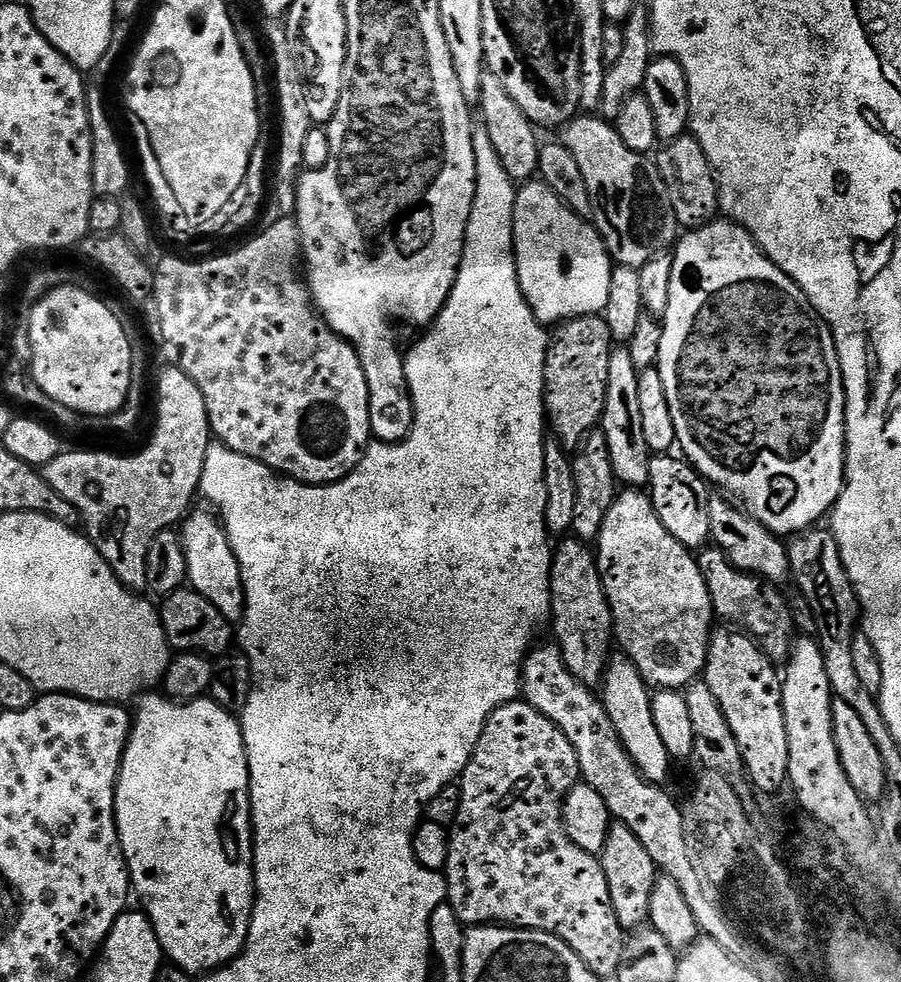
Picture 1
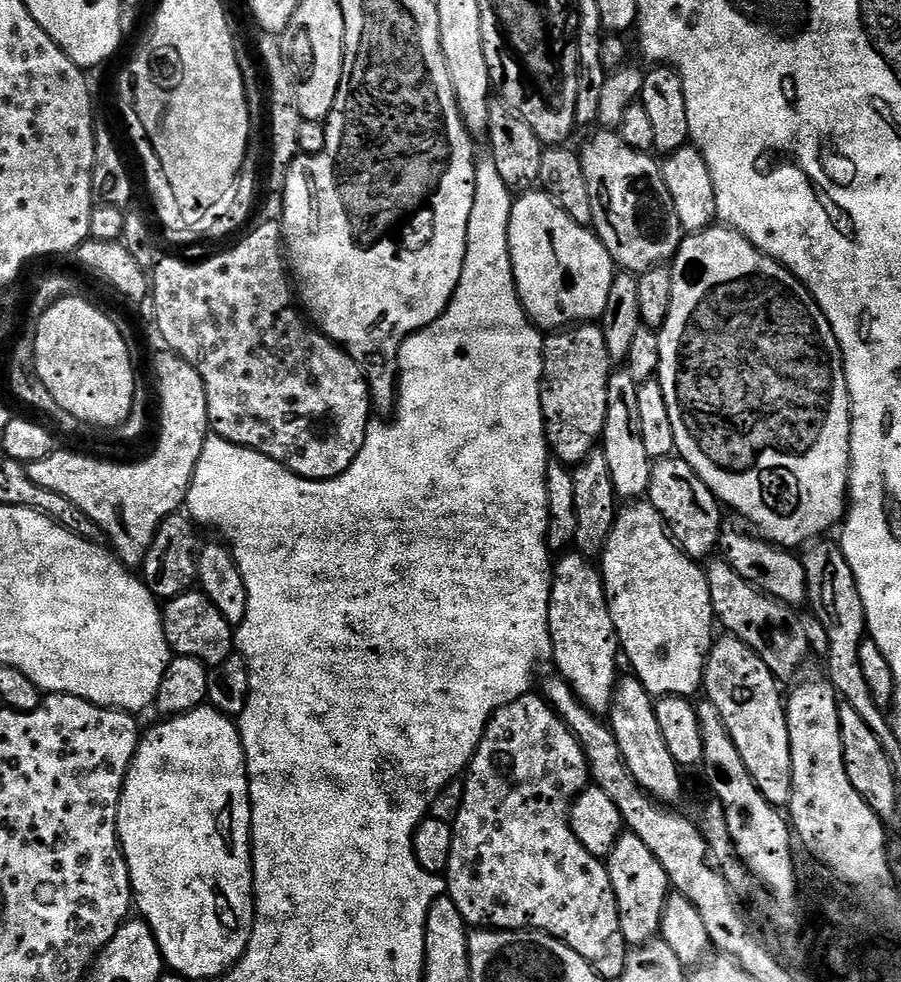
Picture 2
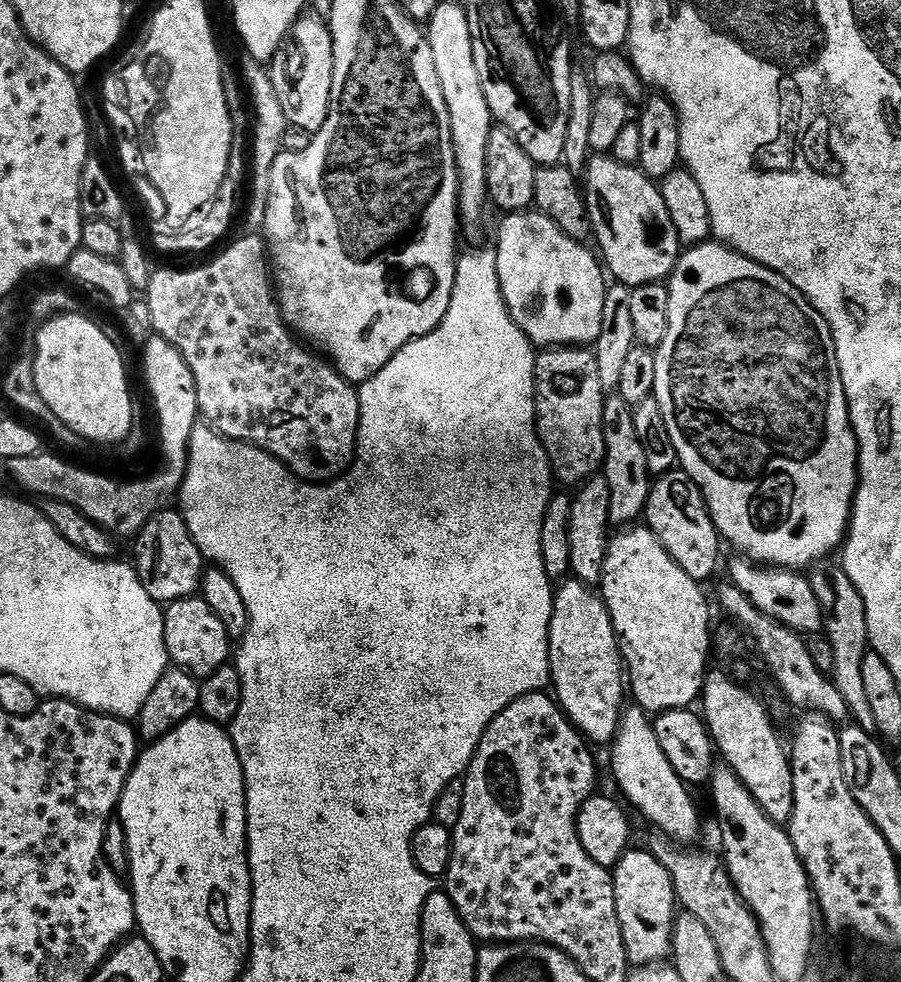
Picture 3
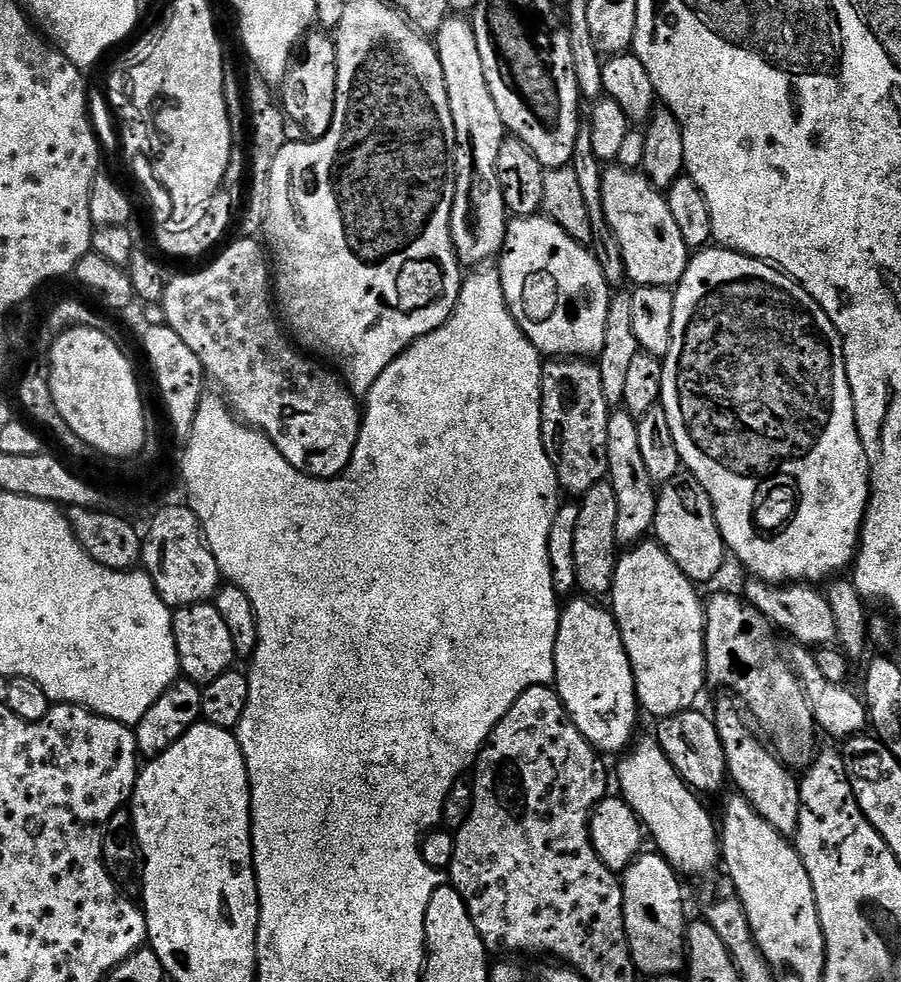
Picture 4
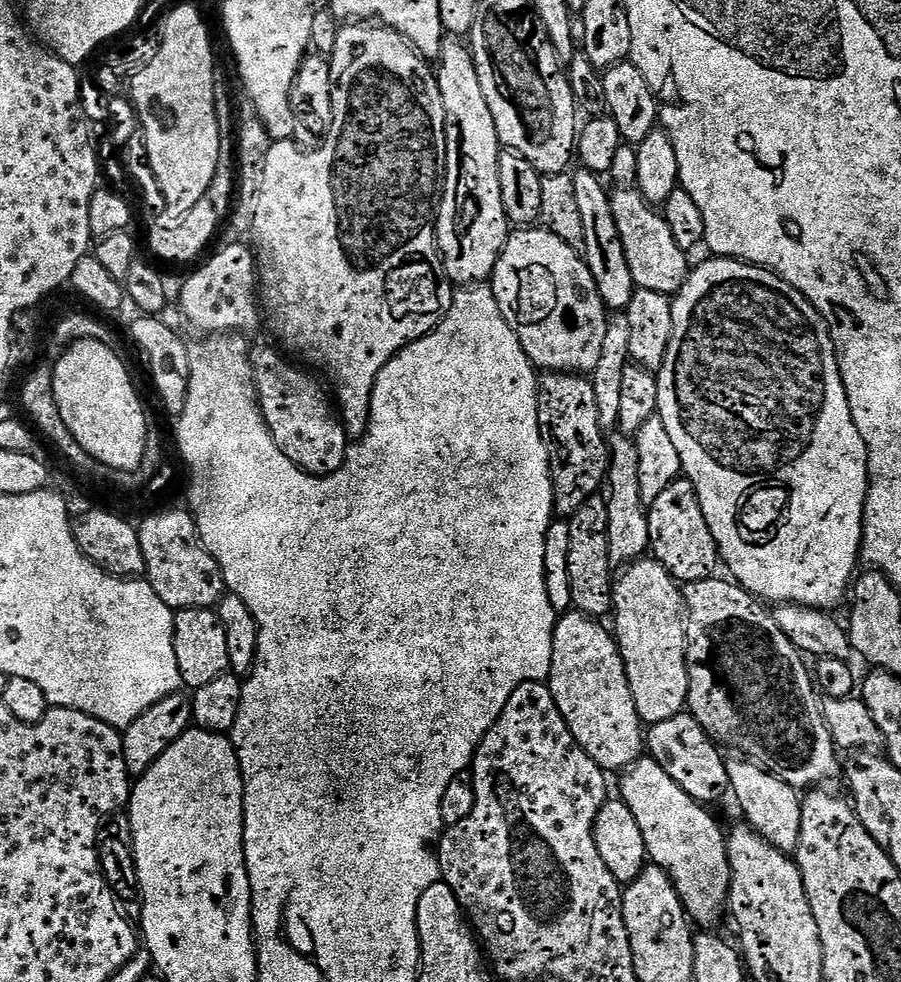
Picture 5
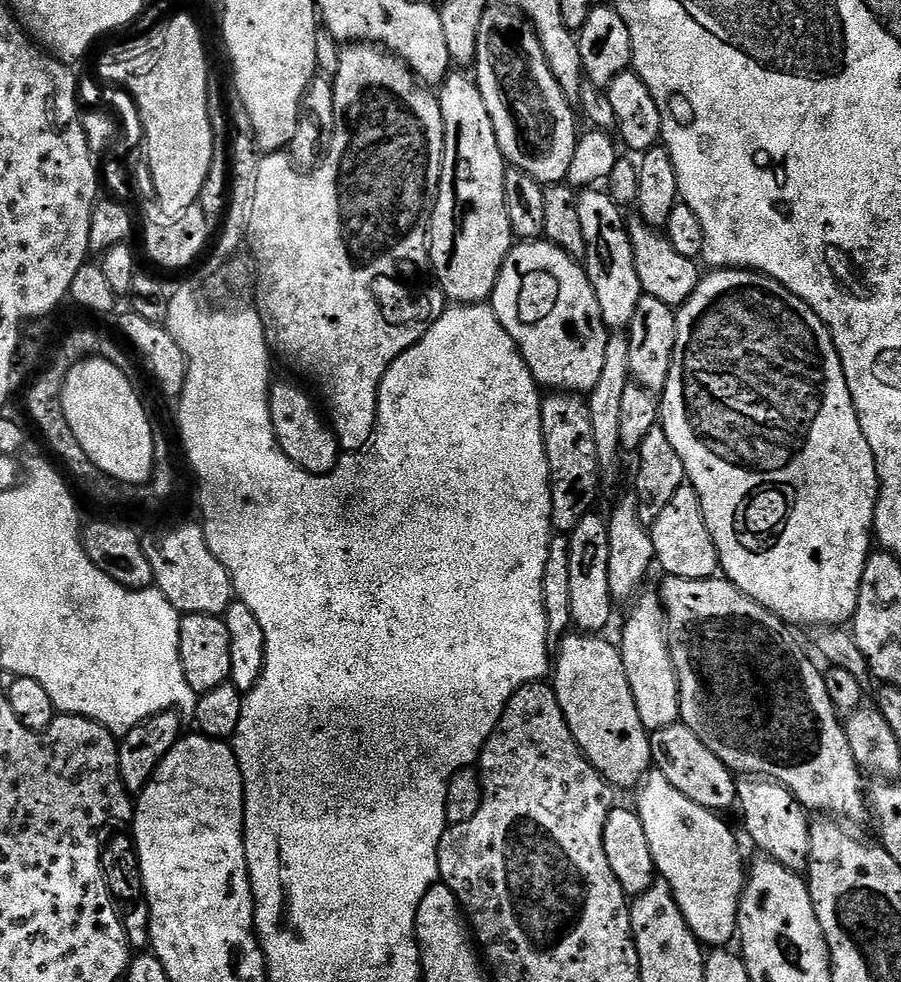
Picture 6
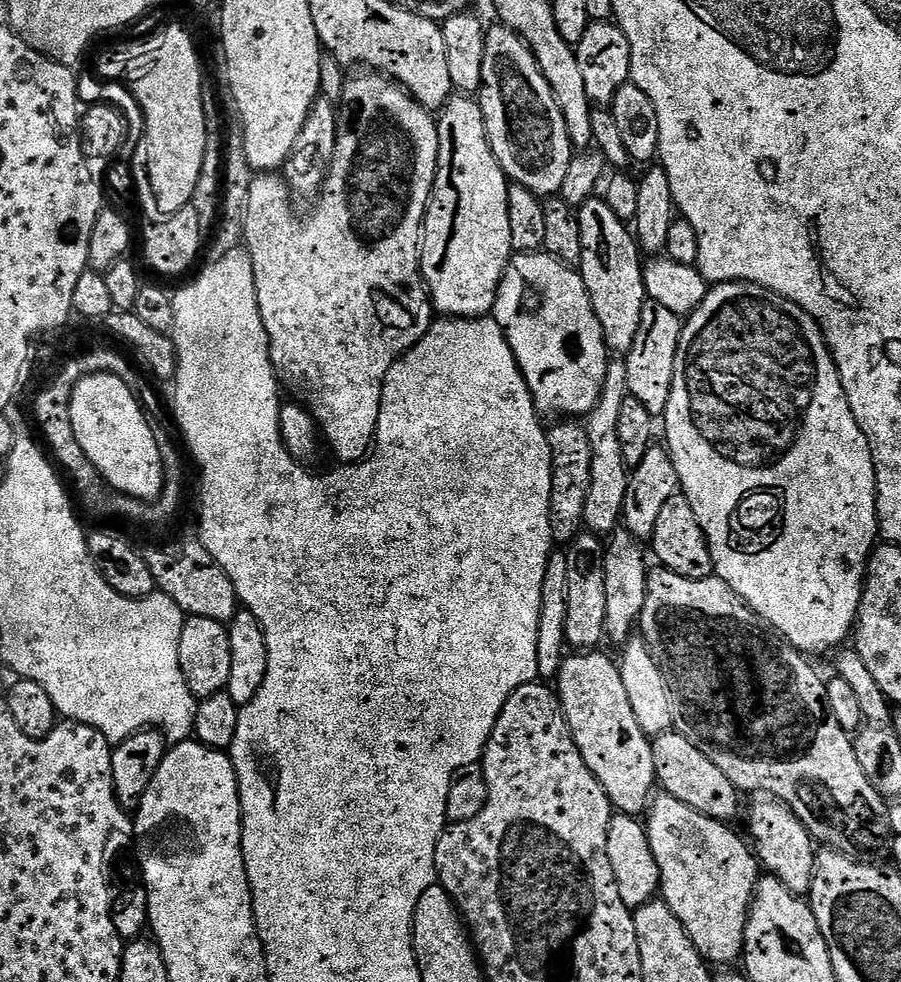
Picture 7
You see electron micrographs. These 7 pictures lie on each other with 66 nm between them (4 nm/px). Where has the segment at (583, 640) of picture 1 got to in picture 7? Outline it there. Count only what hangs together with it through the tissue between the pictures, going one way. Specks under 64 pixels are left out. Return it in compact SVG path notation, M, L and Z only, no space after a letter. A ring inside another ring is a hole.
M584 650L579 654L572 654L576 656L569 655L565 659L558 677L560 705L564 708L568 728L572 731L572 737L586 766L590 766L594 778L602 782L613 809L626 816L639 817L647 813L654 796L652 787L655 789L658 784L652 740L642 730L642 726L638 726L638 718L634 718L634 710L630 707L630 698L622 682L619 663L615 659L603 656L602 653L600 650Z

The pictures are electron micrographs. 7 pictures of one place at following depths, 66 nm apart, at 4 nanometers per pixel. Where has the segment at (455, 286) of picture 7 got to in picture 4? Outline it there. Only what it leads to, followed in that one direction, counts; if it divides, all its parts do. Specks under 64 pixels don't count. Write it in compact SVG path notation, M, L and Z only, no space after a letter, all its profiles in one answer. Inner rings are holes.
M464 18L444 20L434 33L434 43L442 62L442 74L446 82L446 94L450 98L450 114L454 118L456 135L456 189L450 218L452 245L461 265L484 266L503 253L510 223L496 169L498 150L506 138L506 129L498 114L498 106L494 106L490 86L486 86L486 70L482 70L482 54L478 54L478 38L474 38L471 23Z

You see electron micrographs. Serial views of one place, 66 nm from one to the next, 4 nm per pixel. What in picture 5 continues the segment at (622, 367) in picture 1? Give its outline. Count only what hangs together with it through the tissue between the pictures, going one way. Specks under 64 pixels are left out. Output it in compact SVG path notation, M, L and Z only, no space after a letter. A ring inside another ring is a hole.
M623 434L611 437L606 488L607 491L612 491L612 496L607 497L610 514L610 558L613 565L631 566L652 547L648 525L650 512L649 509L644 509L646 501L638 480L638 450L635 439Z

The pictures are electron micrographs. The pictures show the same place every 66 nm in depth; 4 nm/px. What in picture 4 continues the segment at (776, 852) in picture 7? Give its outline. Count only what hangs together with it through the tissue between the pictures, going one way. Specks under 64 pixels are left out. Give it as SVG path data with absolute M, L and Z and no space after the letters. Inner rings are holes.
M731 699L728 700L722 701L717 706L716 712L714 711L714 719L718 738L722 742L722 750L726 754L731 783L736 783L735 791L739 795L745 796L750 802L750 806L774 830L780 832L784 837L795 837L800 813L799 779L794 775L793 769L786 767L776 757L776 753L772 751L771 747L757 735L753 725L746 719L745 713ZM743 715L746 721L744 721ZM751 727L754 733L752 733Z

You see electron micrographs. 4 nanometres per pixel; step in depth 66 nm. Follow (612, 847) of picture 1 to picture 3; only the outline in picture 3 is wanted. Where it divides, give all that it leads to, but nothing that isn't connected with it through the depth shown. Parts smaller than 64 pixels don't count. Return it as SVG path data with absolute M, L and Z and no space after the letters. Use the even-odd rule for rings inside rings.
M629 850L617 862L612 881L629 965L643 966L667 961L672 950L672 931L678 915L678 901L674 882L666 866L662 866L662 862L651 851Z

